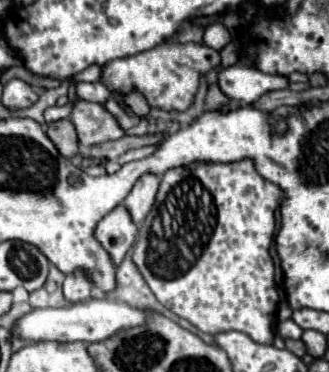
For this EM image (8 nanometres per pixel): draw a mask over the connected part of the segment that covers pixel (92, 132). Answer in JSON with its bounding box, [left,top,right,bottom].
[70,101,124,149]

